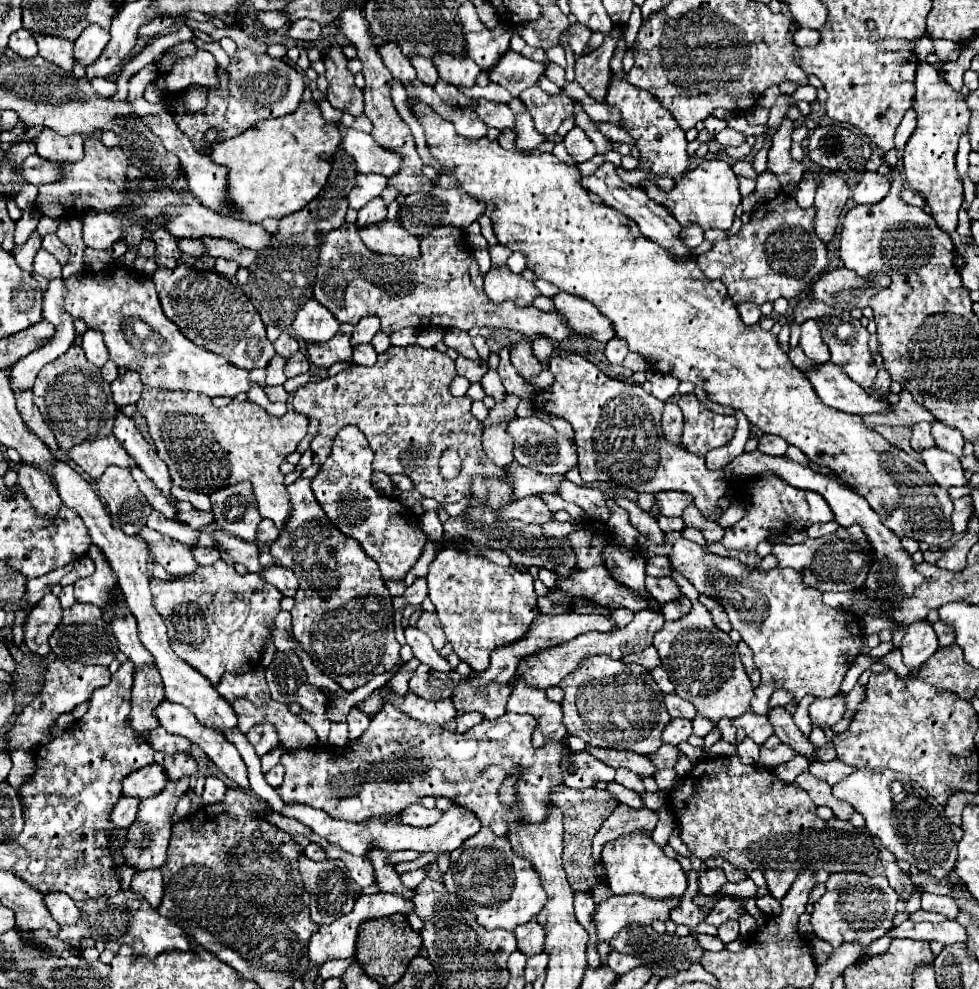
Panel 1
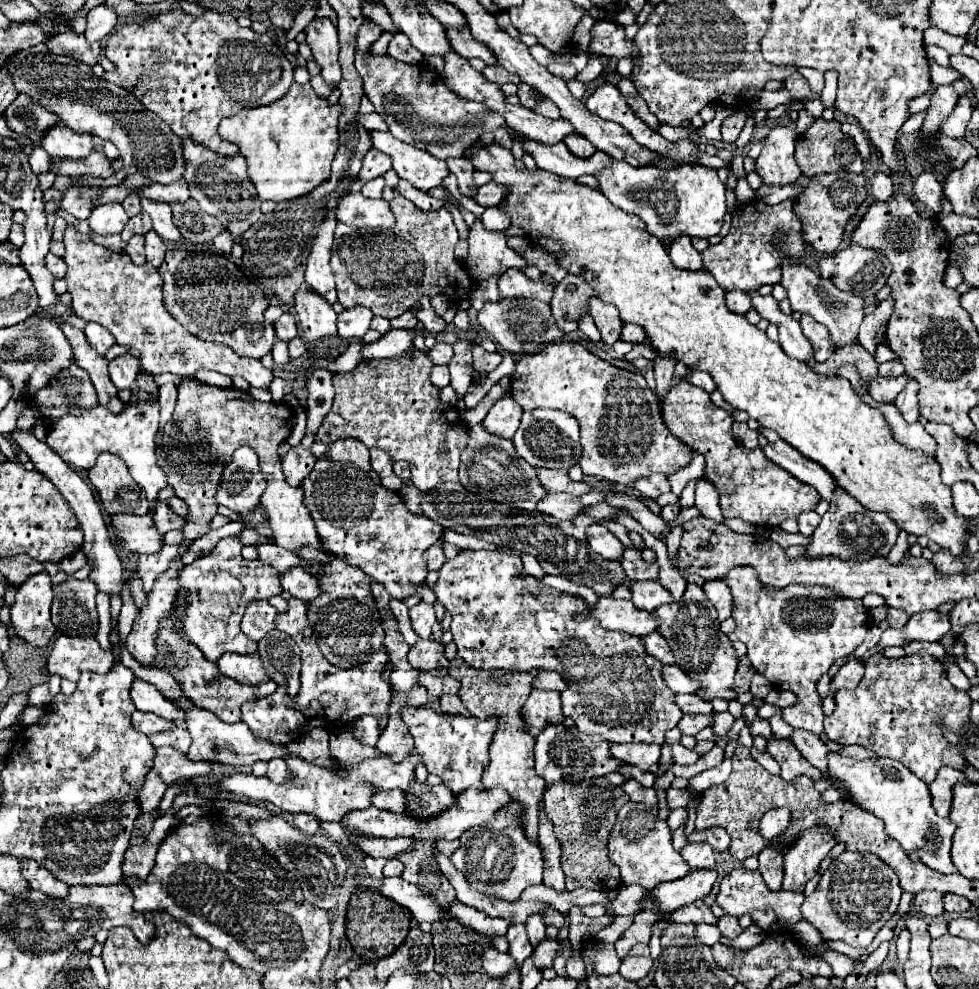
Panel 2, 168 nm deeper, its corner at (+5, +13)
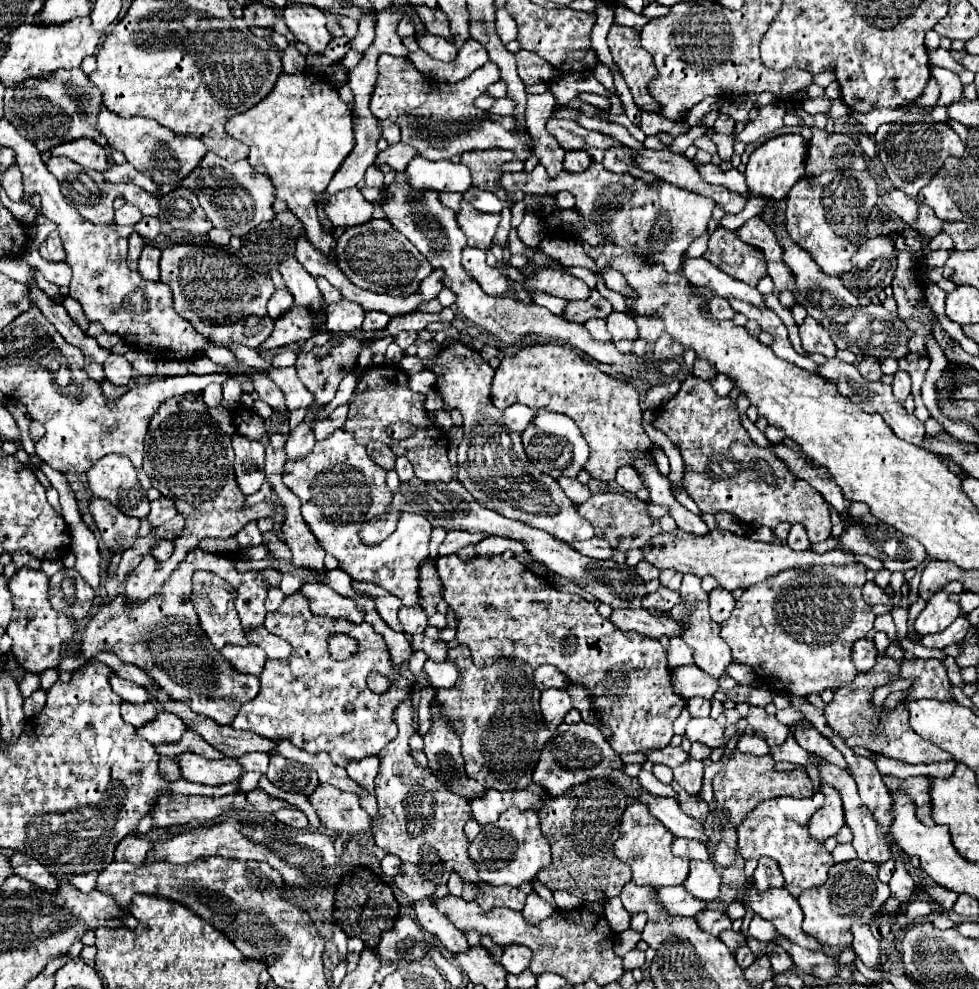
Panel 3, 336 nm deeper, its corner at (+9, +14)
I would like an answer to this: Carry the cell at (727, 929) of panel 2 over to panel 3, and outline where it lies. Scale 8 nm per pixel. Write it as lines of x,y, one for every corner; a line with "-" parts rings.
727,930
727,932
723,932
723,936
719,936
721,938
721,942
725,942
727,944
727,948
733,952
735,948
739,948
739,946
745,946
745,938
739,934
739,932
733,932
733,930

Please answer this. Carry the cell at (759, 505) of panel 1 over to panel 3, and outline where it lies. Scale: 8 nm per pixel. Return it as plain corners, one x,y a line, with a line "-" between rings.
695,376
681,384
681,390
655,412
653,420
653,426
679,448
685,464
681,488
687,490
701,512
729,512
749,526
769,526
771,530
779,522
801,524
811,544
827,540
831,536
831,532
825,532
831,526
827,502
809,484
795,480
779,460
765,462
765,450
759,450
745,428
735,424
741,424
735,402
717,396
709,382

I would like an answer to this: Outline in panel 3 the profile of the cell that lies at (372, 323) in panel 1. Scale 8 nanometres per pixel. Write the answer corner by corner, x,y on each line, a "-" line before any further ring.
341,300
327,308
327,330
333,334
355,334
361,332
365,310
359,304

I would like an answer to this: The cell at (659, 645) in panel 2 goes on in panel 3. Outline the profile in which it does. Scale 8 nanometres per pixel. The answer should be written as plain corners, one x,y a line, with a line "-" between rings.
675,638
669,642
671,648
669,648
669,666
675,668
675,666
685,666
685,664
695,664
695,658
693,658
693,648
687,646
681,638

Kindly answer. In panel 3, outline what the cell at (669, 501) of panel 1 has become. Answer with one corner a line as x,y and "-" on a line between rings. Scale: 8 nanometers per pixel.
621,466
621,468
617,470
615,482
617,482
623,490
631,492
633,496
637,496
639,500
647,500
647,498
649,498
649,496
647,496
647,488
643,488
643,482
639,480
639,472
635,472
635,468
631,468
631,466

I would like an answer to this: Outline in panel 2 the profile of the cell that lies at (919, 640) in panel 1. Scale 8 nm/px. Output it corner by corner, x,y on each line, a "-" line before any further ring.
921,611
901,627
909,641
939,641
951,629
947,615
939,611

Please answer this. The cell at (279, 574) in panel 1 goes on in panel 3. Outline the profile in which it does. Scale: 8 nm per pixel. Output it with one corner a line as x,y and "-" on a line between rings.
313,582
313,584
305,584
299,592
303,592
311,604
311,610
319,616
327,616
327,618
347,618
353,624
361,624
365,622
365,610
363,606
355,604
353,598
345,598
341,594
337,594
333,588
329,588
327,584
321,582

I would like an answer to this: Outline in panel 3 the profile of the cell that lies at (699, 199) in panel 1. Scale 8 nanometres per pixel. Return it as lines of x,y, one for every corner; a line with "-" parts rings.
537,164
533,172
509,174
505,172
499,182
507,194
521,202
529,194
555,194
567,190
577,200
577,210
581,214
581,222
585,224
585,232
571,234
575,240
583,240
585,244
603,244
613,242
629,252
635,252
649,264
663,264
667,272
679,272
681,254
687,246
707,232
707,222
711,218
711,210
715,202
711,198
687,192
683,188
675,188
659,180
659,186
647,184
633,176
615,176
607,172
601,164
591,164
587,172
561,172
557,178
549,178
547,170

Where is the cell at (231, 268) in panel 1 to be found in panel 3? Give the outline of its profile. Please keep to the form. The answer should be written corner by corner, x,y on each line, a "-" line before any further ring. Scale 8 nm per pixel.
211,228
211,232
209,232
209,240
219,246
227,246
229,238
231,238
231,232
223,230
223,228

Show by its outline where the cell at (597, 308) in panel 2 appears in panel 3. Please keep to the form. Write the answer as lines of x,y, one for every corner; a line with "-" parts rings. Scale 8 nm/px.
613,312
607,318
607,330
611,332
613,342
617,342
617,340
637,340
639,338
637,324
635,324
633,316
629,316
629,314

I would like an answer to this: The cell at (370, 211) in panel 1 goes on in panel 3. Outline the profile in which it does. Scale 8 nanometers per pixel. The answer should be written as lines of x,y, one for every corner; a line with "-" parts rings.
373,164
371,168
367,168
367,174
365,174
365,182
367,186
373,186
373,188
381,188
383,186
383,172

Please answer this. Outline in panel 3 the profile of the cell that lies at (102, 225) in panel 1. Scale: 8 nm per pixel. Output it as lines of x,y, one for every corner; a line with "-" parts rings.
125,204
123,208
115,210
115,224
119,226
135,226
137,222
141,222
141,218
143,218
141,210
133,204

